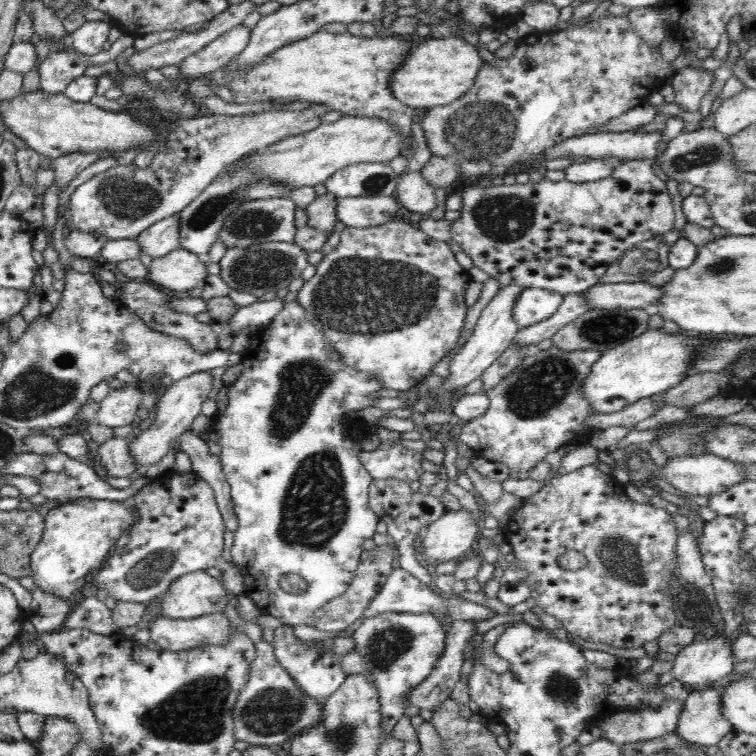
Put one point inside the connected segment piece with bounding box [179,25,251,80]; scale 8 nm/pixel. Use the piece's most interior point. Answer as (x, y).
(220, 52)

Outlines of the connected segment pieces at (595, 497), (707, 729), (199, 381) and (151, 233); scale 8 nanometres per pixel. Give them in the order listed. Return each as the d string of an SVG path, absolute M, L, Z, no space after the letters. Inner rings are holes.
M595 465L583 466L578 468L578 470L574 470L574 472L568 472L568 474L554 477L551 481L546 481L545 485L536 494L526 497L523 505L510 518L510 523L503 533L505 541L510 544L516 559L528 571L528 576L524 579L531 585L531 598L536 601L536 606L544 609L546 614L556 617L562 628L566 629L573 637L578 637L588 642L607 644L618 649L637 649L641 648L646 642L657 640L674 626L677 621L671 598L670 578L672 578L672 572L678 568L678 555L676 555L676 540L678 540L678 536L676 524L672 521L672 515L666 509L647 503L633 502L626 495L624 489L624 480L615 478L612 474L603 473ZM568 550L582 552L588 563L577 571L560 567L556 563L556 558Z
M719 688L691 691L678 715L676 735L693 744L717 745L730 730L734 730L732 723L721 713L721 708Z
M202 371L174 381L172 386L163 388L161 398L155 404L152 422L146 428L142 428L136 438L129 443L129 454L137 466L150 468L156 462L160 462L170 450L178 449L180 436L192 426L194 418L202 414L202 404L208 399L213 387L212 375Z
M172 214L172 216L154 223L135 239L142 255L148 259L161 258L180 249L179 216Z

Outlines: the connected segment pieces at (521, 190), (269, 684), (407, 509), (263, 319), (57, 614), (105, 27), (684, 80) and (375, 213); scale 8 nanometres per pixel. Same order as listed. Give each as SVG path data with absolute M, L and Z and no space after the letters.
M625 160L614 174L598 182L570 182L543 179L541 182L514 182L502 186L466 186L462 192L460 218L452 221L450 234L462 252L501 286L517 284L563 294L578 294L600 282L615 261L640 242L674 228L674 208L665 177L649 160Z
M261 638L256 644L256 658L250 674L234 703L234 737L249 745L270 747L300 736L312 726L320 725L326 700L314 700L298 688L296 681L277 662L273 645Z
M398 478L374 479L369 486L369 507L373 510L380 520L387 525L387 534L396 544L398 550L397 566L403 568L414 575L422 584L440 595L442 599L450 596L437 588L434 574L428 573L428 569L416 559L416 552L420 552L419 541L426 532L430 523L436 522L441 516L447 513L444 501L420 491L413 492L410 483Z
M274 298L270 301L256 301L248 306L238 307L229 320L231 331L240 332L249 326L261 327L270 323L283 309L284 301Z
M40 588L32 591L30 617L36 633L52 633L62 628L66 616L72 613L70 604L64 599L48 595Z
M111 20L86 21L70 33L69 41L78 52L94 56L94 54L102 52L102 46L107 41L108 32L112 25Z
M683 67L673 72L670 80L675 102L686 112L700 111L700 100L710 92L714 82L713 71Z
M358 196L338 199L336 214L345 226L366 228L400 218L403 210L395 196Z

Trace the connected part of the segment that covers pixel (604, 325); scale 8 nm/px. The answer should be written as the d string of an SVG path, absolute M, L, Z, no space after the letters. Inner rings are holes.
M590 309L576 318L575 321L569 322L560 328L560 330L557 330L551 340L554 347L564 352L574 350L605 351L606 349L611 349L628 342L630 339L636 338L648 330L647 322L649 316L650 311L647 309Z

